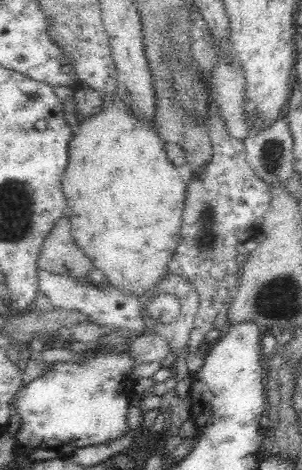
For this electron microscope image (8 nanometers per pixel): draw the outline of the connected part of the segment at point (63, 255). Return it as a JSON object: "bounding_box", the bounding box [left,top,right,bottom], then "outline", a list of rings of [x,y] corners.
{"bounding_box":[37,218,93,276],"outline":[[[61,218],[47,236],[37,262],[39,270],[52,274],[87,276],[93,268],[91,260],[75,244],[69,228],[69,218]]]}

